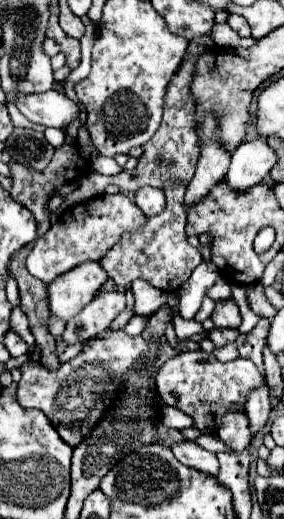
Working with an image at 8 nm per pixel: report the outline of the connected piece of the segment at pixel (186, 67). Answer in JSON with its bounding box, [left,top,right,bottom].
[64,34,214,206]

